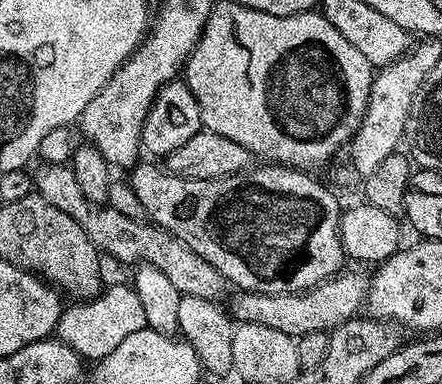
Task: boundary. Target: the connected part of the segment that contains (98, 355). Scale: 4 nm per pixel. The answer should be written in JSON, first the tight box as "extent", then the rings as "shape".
{"extent":[58,283,147,362],"shape":[[[127,283],[115,284],[109,288],[90,302],[75,302],[72,303],[72,308],[64,307],[60,314],[58,339],[68,344],[87,362],[97,362],[113,354],[113,350],[117,350],[117,346],[121,346],[129,334],[137,334],[137,330],[147,327],[145,309],[141,307],[141,298],[137,298],[134,287]]]}

